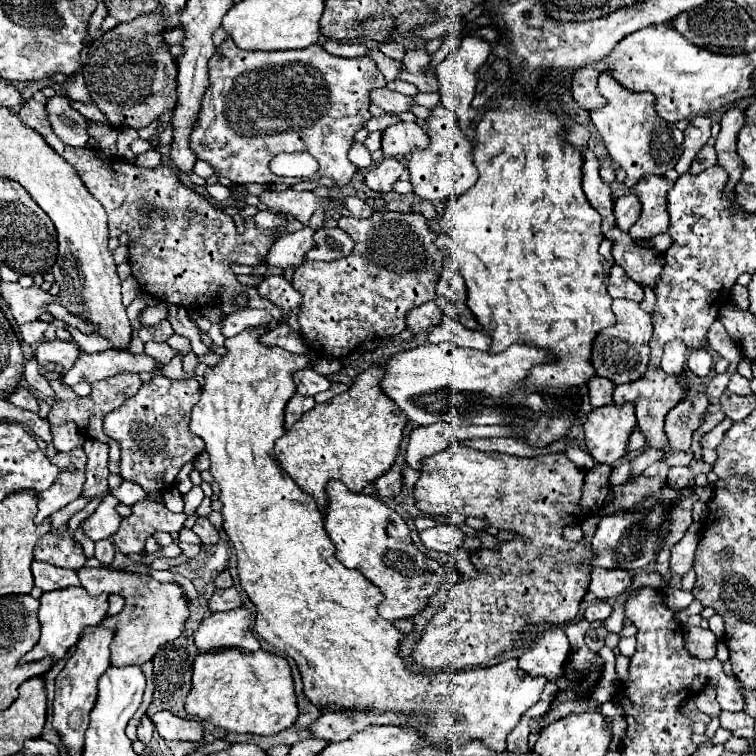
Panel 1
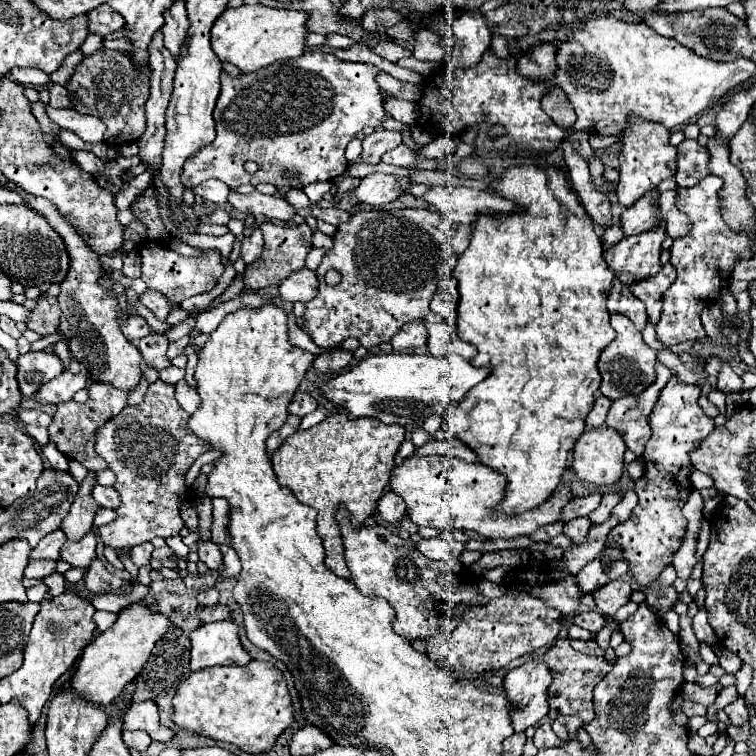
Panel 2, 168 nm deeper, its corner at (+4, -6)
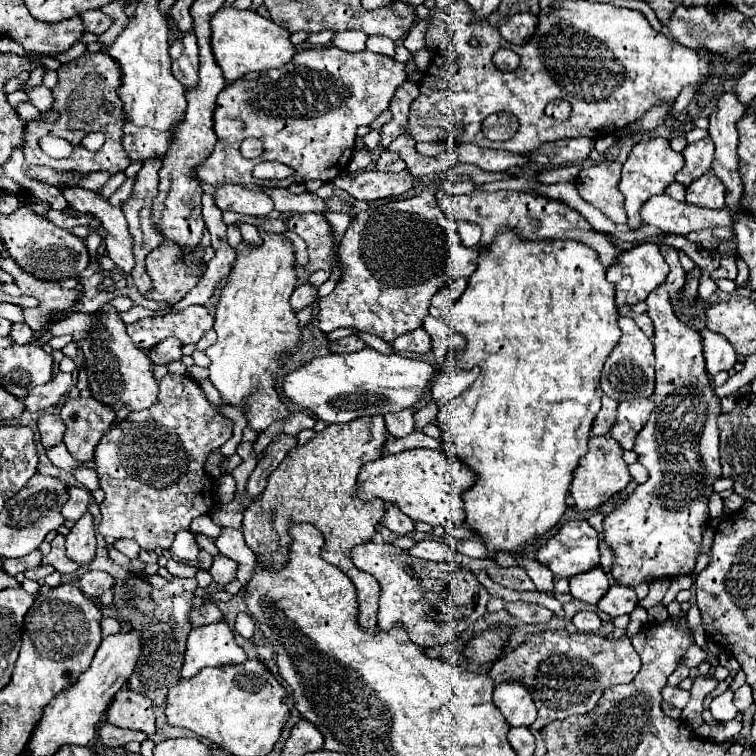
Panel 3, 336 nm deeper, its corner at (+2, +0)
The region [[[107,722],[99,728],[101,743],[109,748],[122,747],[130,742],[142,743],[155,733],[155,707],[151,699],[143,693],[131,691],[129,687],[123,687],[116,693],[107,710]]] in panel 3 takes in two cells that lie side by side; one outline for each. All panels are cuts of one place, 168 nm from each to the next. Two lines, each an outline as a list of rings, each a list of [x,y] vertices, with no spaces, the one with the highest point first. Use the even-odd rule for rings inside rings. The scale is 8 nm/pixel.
[[[123,687],[116,693],[107,710],[107,722],[116,727],[136,729],[150,736],[156,731],[155,707],[143,693]]]
[[[108,722],[104,723],[102,726],[98,726],[98,728],[101,743],[109,748],[122,747],[132,741],[142,743],[145,739],[149,739],[149,736],[142,731],[116,727],[116,725],[112,725]]]

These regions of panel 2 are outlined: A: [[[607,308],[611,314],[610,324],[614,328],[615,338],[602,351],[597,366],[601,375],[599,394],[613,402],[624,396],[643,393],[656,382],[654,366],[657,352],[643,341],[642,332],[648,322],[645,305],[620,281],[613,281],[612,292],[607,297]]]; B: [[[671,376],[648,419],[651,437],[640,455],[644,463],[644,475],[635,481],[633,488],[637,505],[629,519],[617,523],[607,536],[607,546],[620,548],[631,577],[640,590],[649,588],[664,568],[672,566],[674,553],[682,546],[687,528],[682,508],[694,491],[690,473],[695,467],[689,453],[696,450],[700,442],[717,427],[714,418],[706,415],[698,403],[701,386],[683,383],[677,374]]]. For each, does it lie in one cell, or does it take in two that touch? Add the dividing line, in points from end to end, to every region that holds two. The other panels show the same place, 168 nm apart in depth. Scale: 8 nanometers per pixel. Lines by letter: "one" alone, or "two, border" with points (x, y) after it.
A: two, border (611, 315), (615, 313), (623, 314), (641, 332)
B: one

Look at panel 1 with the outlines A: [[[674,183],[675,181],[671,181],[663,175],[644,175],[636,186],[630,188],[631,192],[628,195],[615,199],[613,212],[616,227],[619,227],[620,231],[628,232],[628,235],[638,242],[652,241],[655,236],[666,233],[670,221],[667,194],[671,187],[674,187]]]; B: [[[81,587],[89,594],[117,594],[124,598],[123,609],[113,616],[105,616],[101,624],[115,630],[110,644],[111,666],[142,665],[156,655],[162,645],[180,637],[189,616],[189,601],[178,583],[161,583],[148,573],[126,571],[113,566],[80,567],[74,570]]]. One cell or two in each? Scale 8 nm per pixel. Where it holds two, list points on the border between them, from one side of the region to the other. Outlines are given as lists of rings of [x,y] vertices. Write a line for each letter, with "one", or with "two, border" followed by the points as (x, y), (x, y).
A: two, border (631, 192), (639, 199), (640, 211), (637, 219), (627, 231)
B: one

